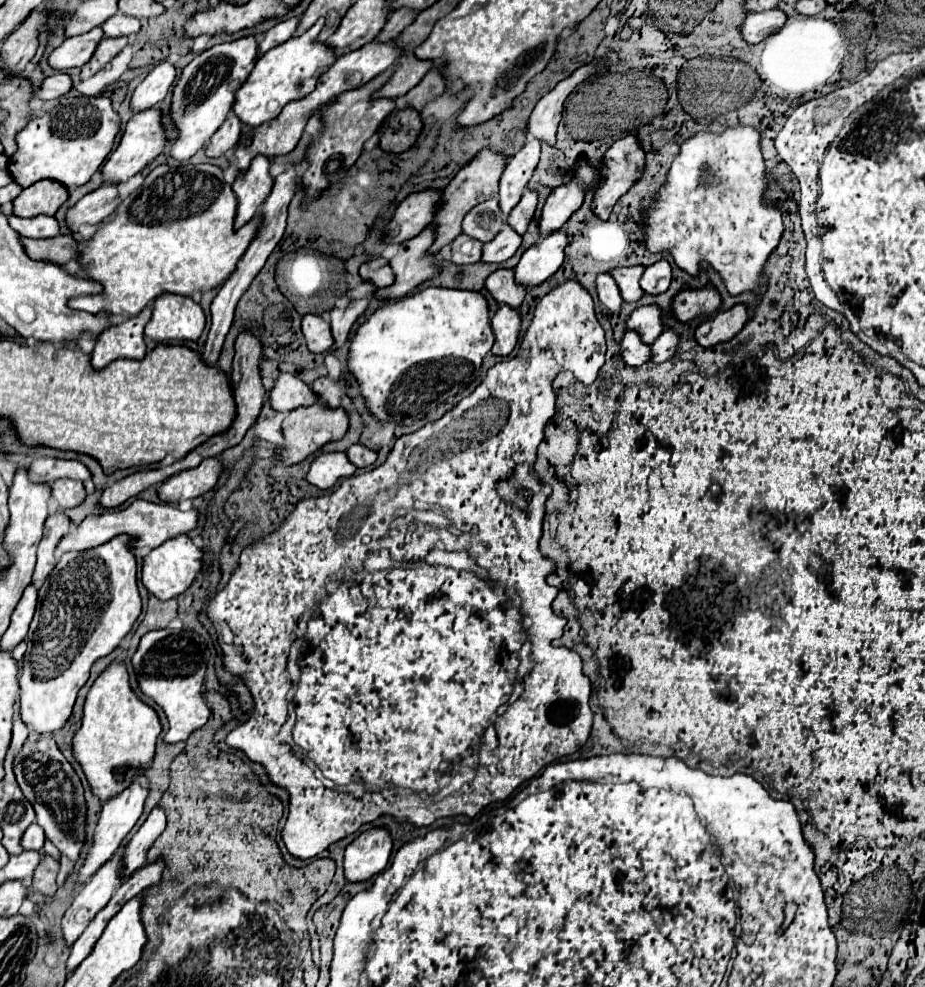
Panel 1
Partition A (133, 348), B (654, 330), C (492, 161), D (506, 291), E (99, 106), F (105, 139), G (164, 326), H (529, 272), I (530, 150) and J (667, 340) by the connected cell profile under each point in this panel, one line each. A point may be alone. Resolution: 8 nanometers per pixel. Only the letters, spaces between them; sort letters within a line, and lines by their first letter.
A
B
C
D
E F
G
H
I
J

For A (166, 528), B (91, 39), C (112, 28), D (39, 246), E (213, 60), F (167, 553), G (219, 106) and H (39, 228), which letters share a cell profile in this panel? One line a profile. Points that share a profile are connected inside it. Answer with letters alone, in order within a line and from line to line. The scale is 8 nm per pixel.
A
B
C
D
E G
F
H

